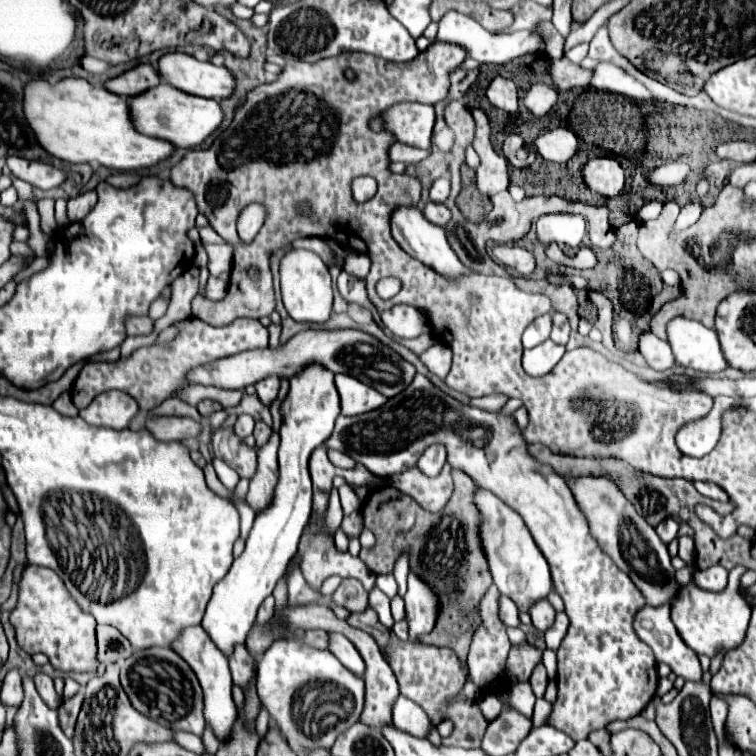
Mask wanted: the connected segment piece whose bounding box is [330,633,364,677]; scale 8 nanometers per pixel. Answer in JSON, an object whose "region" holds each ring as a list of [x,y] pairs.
{"region":[[[330,633],[330,651],[336,655],[336,659],[350,669],[354,675],[364,677],[364,659],[356,651],[356,647],[340,633]]]}

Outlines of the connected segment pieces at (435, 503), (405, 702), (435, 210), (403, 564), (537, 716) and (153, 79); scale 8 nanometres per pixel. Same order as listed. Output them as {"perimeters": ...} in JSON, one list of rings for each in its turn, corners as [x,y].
{"perimeters":[[[[450,463],[444,465],[438,477],[426,477],[420,473],[418,467],[410,467],[392,477],[392,485],[398,487],[402,493],[414,497],[424,509],[440,511],[452,495],[452,477],[450,477]]],[[[398,695],[398,701],[394,701],[392,721],[396,727],[400,727],[402,731],[408,731],[416,737],[426,737],[428,729],[430,729],[430,719],[424,713],[424,709],[402,695]]],[[[430,201],[430,203],[424,207],[424,217],[426,217],[430,223],[434,223],[434,225],[446,227],[446,221],[450,221],[450,211],[448,211],[446,205],[442,205],[442,203],[432,203],[432,201]]],[[[406,557],[396,561],[394,577],[396,577],[396,583],[398,583],[398,595],[406,595],[406,577],[408,577],[408,559]]],[[[536,699],[536,705],[534,705],[534,715],[532,715],[532,727],[544,725],[551,711],[551,703],[546,701],[546,699]]],[[[146,63],[146,65],[138,65],[130,71],[126,71],[124,75],[120,75],[116,79],[110,79],[104,87],[116,95],[136,97],[156,85],[160,85],[160,73],[156,67]]]]}

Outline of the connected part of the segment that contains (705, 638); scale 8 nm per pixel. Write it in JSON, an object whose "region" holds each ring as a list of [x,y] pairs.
{"region":[[[736,565],[736,569],[730,569],[728,583],[724,591],[720,593],[710,593],[694,583],[688,583],[672,603],[672,621],[684,639],[684,643],[694,649],[698,655],[708,655],[710,659],[724,651],[736,649],[744,639],[746,639],[746,629],[750,621],[750,605],[748,601],[740,595],[740,577],[744,575],[746,567]]]}

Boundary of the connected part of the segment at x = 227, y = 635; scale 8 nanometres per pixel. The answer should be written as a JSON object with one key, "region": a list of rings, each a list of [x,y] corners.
{"region":[[[308,365],[308,369],[294,375],[290,379],[290,391],[282,401],[280,413],[280,479],[272,493],[272,501],[268,509],[262,509],[256,515],[244,553],[234,559],[226,577],[214,587],[214,595],[202,619],[204,631],[226,657],[234,653],[234,645],[246,641],[246,635],[256,621],[260,603],[272,593],[280,577],[284,577],[290,559],[298,551],[298,541],[304,533],[304,527],[308,525],[312,513],[312,481],[308,459],[310,453],[332,435],[336,417],[340,415],[340,397],[334,385],[334,373],[320,365]]]}

